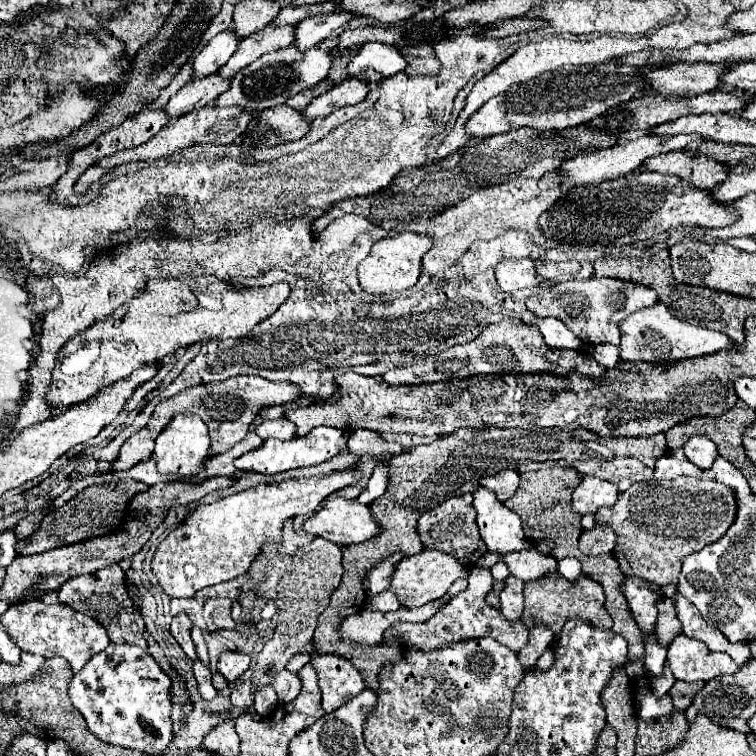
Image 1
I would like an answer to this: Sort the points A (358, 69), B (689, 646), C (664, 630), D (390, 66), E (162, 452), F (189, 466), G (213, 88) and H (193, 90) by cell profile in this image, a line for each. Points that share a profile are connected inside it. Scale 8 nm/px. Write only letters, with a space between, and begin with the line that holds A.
A D
B
C
E F
G H

